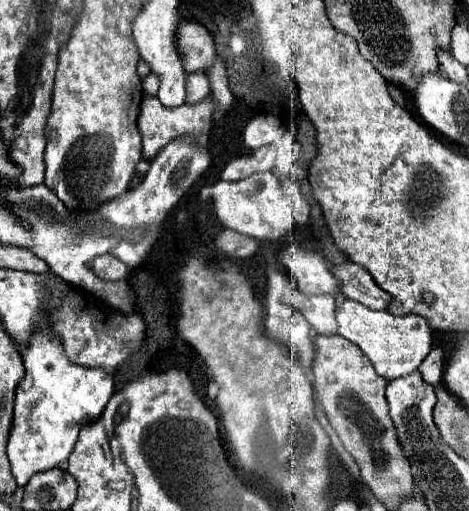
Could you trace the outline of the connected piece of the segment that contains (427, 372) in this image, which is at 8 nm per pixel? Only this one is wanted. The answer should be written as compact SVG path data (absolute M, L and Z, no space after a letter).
M440 348L430 350L430 354L426 356L426 362L422 362L418 372L430 386L438 388L442 384L442 374L444 374L444 352Z

